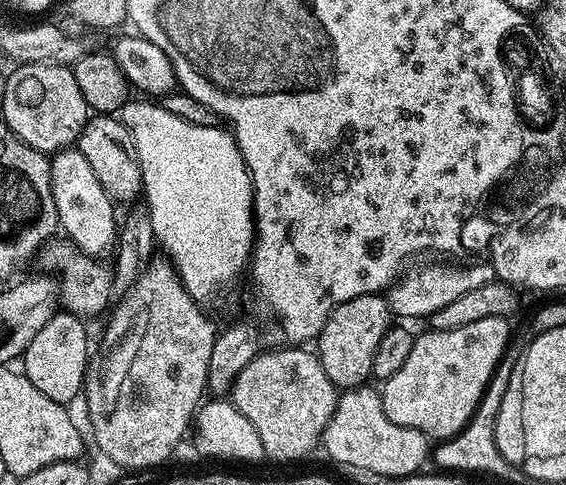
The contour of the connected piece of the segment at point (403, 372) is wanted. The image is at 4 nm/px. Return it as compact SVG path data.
M493 315L484 317L484 321L472 321L472 325L460 325L460 329L423 330L423 335L419 334L415 338L412 354L404 360L404 366L381 384L380 394L384 413L388 413L388 421L396 421L396 425L416 429L434 441L451 439L457 435L474 416L478 402L481 401L482 394L506 351L512 334L512 327L506 323L509 322L505 318Z

